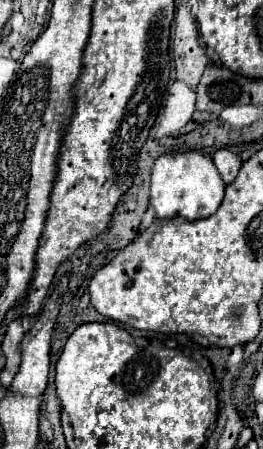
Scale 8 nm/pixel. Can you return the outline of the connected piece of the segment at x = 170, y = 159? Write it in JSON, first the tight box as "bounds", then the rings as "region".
{"bounds":[150,150,224,220],"region":[[[186,150],[174,154],[162,154],[152,168],[152,184],[150,184],[150,204],[156,210],[158,218],[186,218],[198,220],[208,218],[216,212],[224,198],[224,180],[214,166],[210,154],[200,150]]]}

